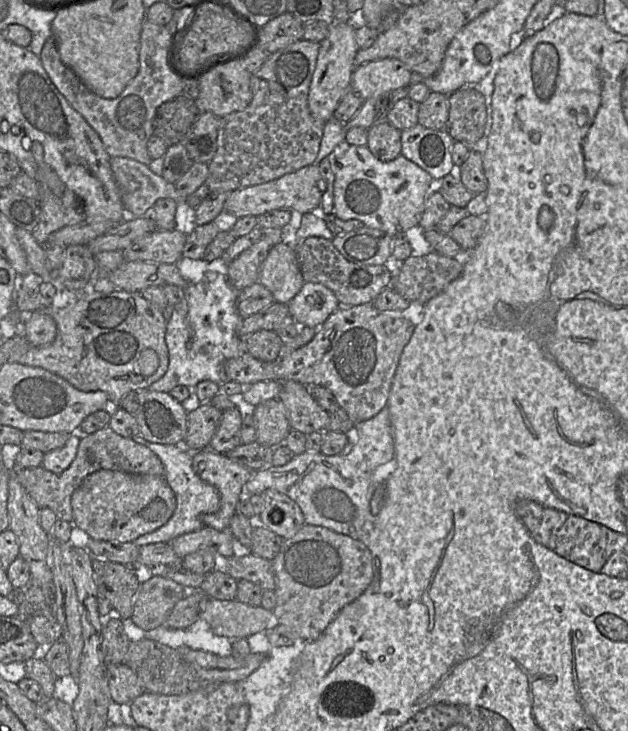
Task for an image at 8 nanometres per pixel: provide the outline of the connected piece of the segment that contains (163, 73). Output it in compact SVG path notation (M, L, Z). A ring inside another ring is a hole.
M147 18L144 20L140 36L138 72L115 99L99 97L86 88L78 76L62 63L52 35L43 45L39 58L51 82L99 135L111 158L127 157L147 166L152 161L147 142L153 135L156 110L164 102L181 95L184 87L184 80L175 75L166 64L170 37L171 33L166 26L155 24Z

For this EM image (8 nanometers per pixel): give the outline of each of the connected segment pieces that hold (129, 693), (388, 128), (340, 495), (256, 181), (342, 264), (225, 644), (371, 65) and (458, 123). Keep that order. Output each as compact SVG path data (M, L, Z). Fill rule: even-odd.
M126 664L106 667L111 700L118 704L130 704L146 690L136 673Z
M388 121L381 122L367 130L367 147L374 157L389 162L401 154L401 132Z
M385 406L374 417L355 423L358 441L349 453L330 456L305 451L283 466L257 470L244 485L244 495L261 494L274 489L295 501L303 512L305 523L323 526L334 532L368 544L374 516L370 500L376 485L373 474L377 467L395 457L389 409Z
M301 39L268 55L264 64L250 80L253 94L250 104L242 111L220 118L217 151L208 163L205 185L211 192L232 192L237 189L263 184L285 174L311 165L319 152L325 122L315 118L308 107L308 94L316 68L320 43Z
M308 237L294 248L297 262L305 282L323 284L335 294L340 306L352 307L372 303L386 287L392 285L392 276L382 265L357 265L348 261L333 245L322 237Z
M200 618L186 628L171 628L162 625L148 630L144 639L153 640L176 649L189 647L223 657L232 655L232 640L225 636L215 635L210 625Z
M385 58L356 66L351 89L363 100L410 85L411 72L403 62Z
M463 86L447 96L448 120L445 131L466 146L475 145L484 135L487 106L484 95L473 87Z

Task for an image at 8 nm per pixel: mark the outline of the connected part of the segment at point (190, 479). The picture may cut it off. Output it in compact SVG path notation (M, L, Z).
M135 435L131 439L138 444L148 447L159 457L165 467L164 479L173 490L177 501L173 515L163 526L138 537L132 543L140 547L158 542L169 542L180 535L198 531L204 527L202 516L218 510L220 495L214 486L203 481L194 471L192 466L193 452L184 447L184 445L153 443L140 435Z

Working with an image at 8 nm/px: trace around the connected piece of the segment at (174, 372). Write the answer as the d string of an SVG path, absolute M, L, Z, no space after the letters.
M207 270L201 282L185 288L184 298L174 307L166 325L168 369L163 377L150 385L150 390L169 393L178 385L195 388L204 380L218 385L227 382L224 363L247 353L244 338L238 336L238 325L243 320L237 310L238 292L224 274L213 270Z

